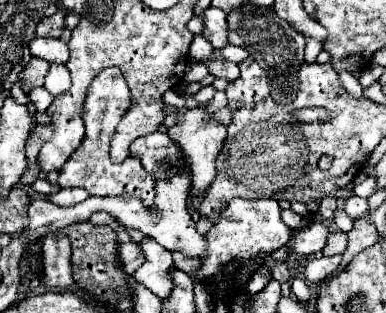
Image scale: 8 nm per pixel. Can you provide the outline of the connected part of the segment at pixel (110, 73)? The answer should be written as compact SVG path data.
M117 67L103 69L89 85L89 119L85 121L85 137L81 147L67 159L63 169L59 172L57 183L61 188L85 189L89 195L97 197L137 197L143 201L145 207L155 205L155 179L147 173L139 159L127 157L121 165L109 161L109 143L111 133L115 133L115 125L121 121L123 113L127 113L131 105L129 87Z

